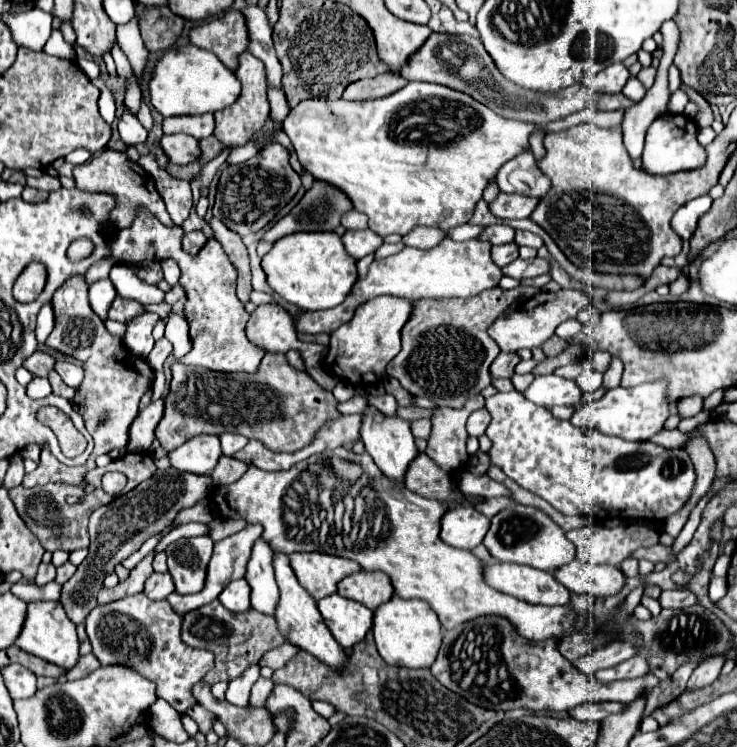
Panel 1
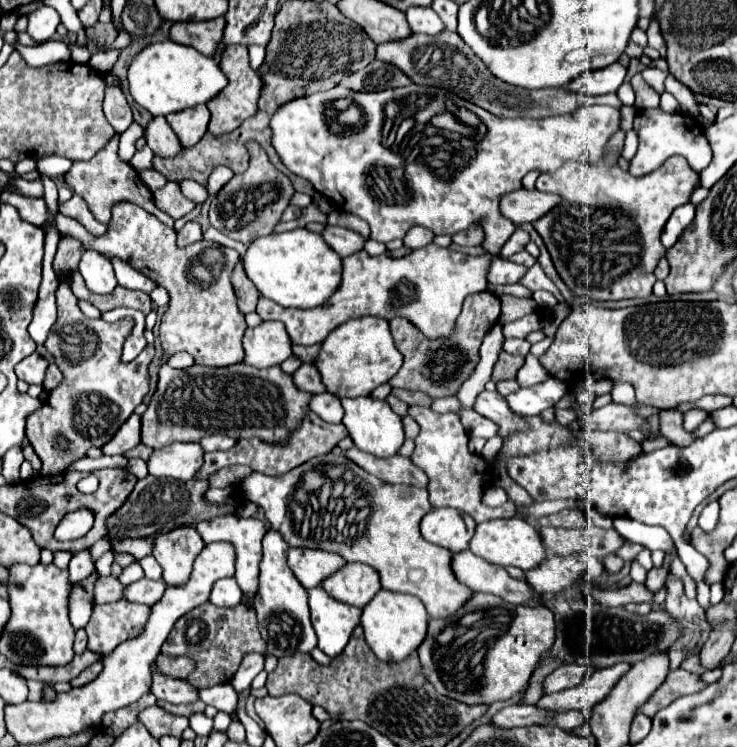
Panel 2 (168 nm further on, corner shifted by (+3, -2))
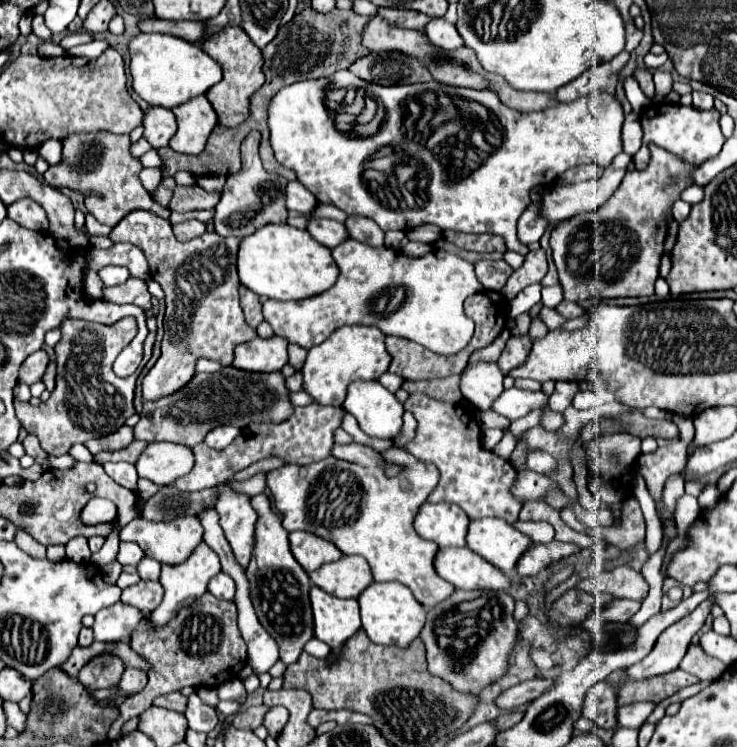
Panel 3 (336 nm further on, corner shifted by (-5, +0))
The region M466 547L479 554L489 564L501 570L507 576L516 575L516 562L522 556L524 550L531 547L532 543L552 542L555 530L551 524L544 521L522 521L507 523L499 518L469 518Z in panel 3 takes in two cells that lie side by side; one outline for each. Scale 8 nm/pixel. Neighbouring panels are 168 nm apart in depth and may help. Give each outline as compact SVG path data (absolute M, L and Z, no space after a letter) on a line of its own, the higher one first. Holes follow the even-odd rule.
M469 518L466 547L507 576L516 575L516 562L532 540L499 518Z
M522 521L512 523L512 526L519 532L526 534L532 543L552 542L555 537L555 530L551 524L544 521Z

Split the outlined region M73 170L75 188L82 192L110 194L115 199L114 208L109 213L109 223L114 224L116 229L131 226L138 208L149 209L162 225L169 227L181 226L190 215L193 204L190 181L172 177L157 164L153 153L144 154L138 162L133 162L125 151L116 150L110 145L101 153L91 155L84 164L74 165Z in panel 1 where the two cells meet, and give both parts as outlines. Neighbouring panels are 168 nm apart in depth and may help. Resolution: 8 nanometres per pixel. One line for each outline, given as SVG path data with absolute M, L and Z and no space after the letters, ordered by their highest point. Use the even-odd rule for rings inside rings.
M110 145L101 153L91 155L90 159L84 164L74 165L73 170L75 188L82 190L82 192L110 194L115 199L114 208L109 213L109 223L114 224L116 229L131 226L138 208L149 209L149 212L158 218L164 226L175 226L167 212L164 201L156 191L152 175L148 174L137 162L129 160L125 151L116 150Z
M153 153L141 156L137 164L152 175L156 191L164 201L170 218L175 225L181 226L190 215L193 204L190 181L172 177L167 170L157 164Z

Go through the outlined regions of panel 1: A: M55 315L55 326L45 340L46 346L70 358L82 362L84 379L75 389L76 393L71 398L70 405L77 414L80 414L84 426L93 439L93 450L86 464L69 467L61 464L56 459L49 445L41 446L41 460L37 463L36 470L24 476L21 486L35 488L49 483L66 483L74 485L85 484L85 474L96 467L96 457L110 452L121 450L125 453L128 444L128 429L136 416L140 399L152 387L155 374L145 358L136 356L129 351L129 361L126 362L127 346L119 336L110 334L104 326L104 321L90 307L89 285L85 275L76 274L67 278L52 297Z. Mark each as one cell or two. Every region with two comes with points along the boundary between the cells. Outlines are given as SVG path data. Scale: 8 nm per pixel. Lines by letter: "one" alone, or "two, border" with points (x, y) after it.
A: one

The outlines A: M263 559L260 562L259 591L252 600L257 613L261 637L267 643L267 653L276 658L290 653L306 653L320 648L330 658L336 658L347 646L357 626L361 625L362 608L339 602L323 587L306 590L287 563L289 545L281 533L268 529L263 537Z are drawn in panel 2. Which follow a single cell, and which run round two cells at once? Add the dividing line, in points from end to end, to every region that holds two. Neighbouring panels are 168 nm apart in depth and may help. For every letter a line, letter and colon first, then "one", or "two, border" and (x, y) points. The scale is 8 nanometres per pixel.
A: two, border (308, 591), (307, 610), (318, 647)

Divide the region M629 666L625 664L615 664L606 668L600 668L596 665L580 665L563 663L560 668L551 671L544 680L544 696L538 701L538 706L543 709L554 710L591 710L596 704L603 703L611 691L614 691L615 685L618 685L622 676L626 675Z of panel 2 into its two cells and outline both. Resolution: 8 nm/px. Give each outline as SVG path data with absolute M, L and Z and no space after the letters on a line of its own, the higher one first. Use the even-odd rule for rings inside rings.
M563 663L560 668L551 671L544 680L544 694L551 694L573 688L582 683L586 677L598 671L596 665L580 665Z
M622 663L600 668L573 688L544 694L538 701L538 706L553 712L571 709L590 711L596 704L607 699L628 669L629 666Z

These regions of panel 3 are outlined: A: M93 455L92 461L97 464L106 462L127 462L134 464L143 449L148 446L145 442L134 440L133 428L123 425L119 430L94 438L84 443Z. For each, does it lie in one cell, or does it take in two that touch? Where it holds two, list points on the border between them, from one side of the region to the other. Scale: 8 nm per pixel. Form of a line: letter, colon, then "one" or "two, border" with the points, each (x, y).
A: two, border (133, 438), (124, 447), (99, 451), (94, 455)

